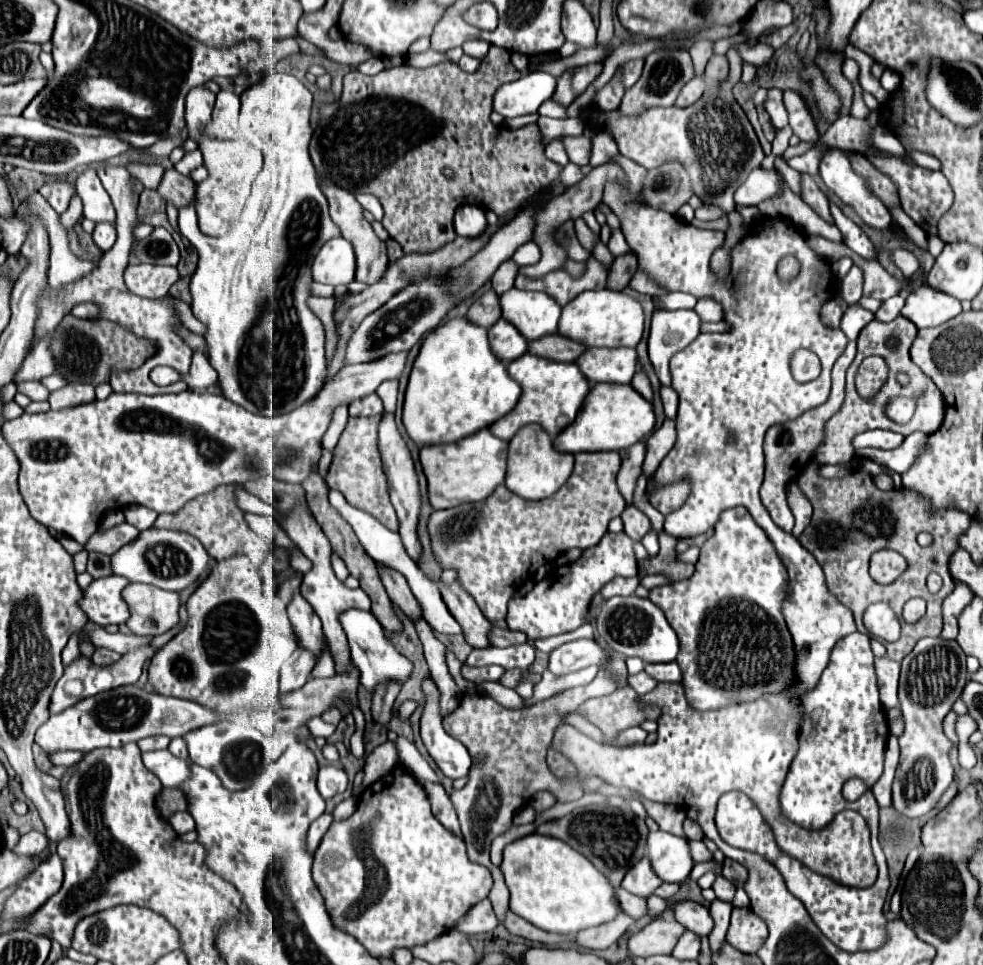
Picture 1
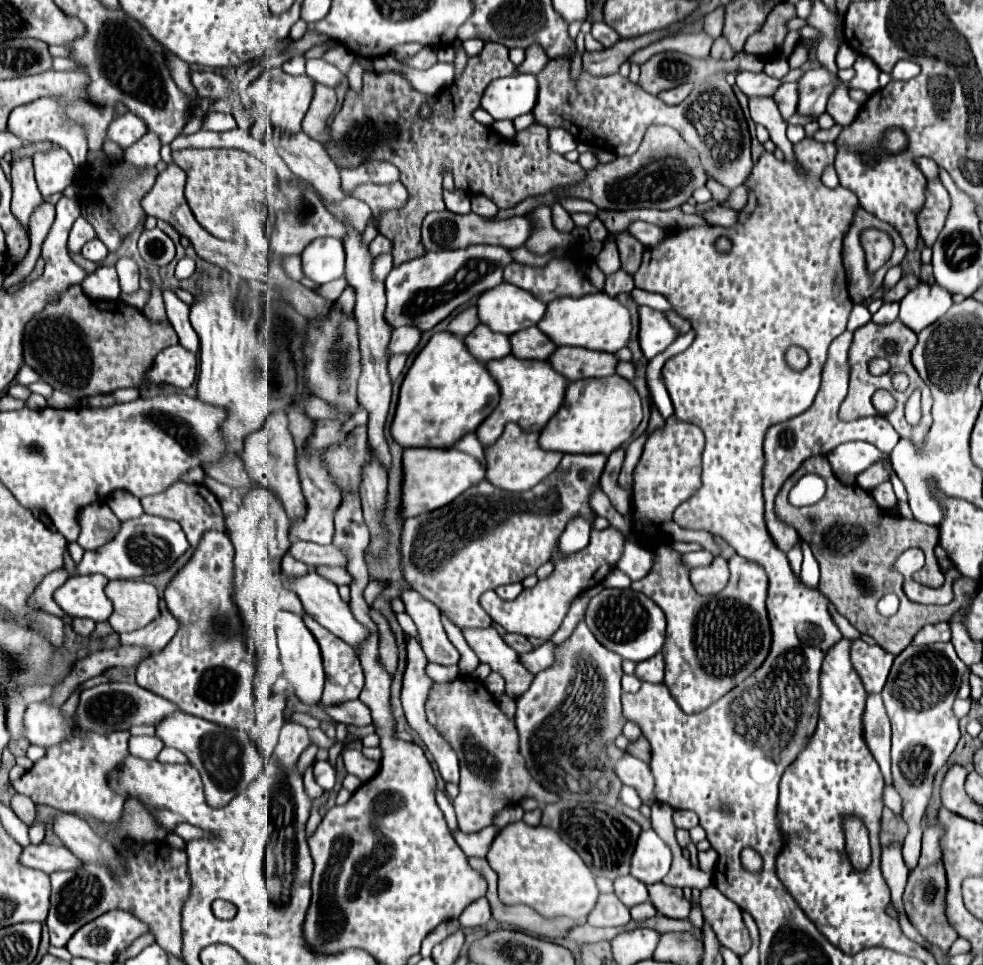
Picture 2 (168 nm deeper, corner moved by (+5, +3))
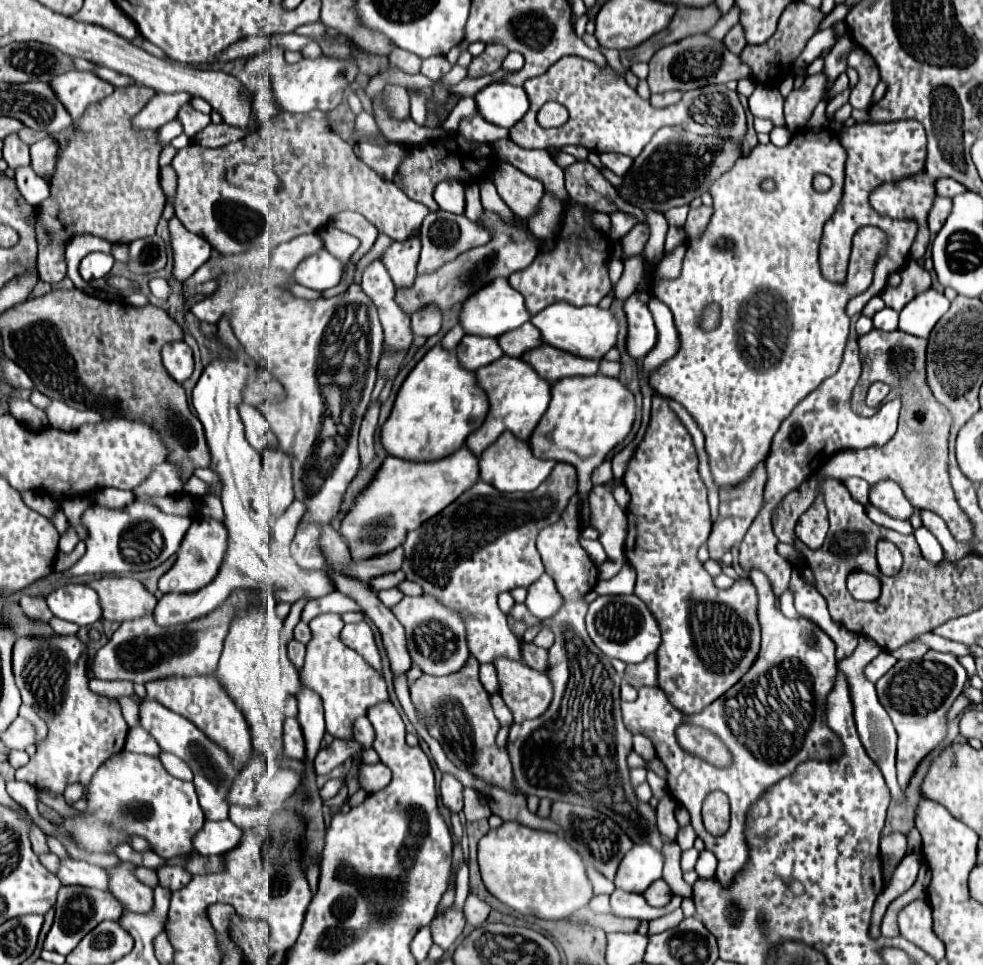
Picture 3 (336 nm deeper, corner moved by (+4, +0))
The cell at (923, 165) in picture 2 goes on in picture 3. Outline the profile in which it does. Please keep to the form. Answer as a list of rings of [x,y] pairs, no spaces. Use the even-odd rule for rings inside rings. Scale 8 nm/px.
[[[939,179],[937,181],[937,195],[941,195],[941,197],[955,197],[955,195],[959,195],[959,193],[965,193],[967,189],[959,183],[959,181],[955,181],[955,179]]]

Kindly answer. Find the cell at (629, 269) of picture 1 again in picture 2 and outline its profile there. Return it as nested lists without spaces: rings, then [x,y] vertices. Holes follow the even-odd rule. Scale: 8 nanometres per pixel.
[[[620,232],[616,236],[616,240],[618,240],[618,250],[620,250],[622,270],[628,274],[634,274],[642,260],[642,244],[628,232]]]

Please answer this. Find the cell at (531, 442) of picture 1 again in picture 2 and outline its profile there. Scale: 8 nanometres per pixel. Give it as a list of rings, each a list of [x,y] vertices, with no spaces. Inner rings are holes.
[[[510,422],[510,424],[506,424],[502,436],[494,444],[486,446],[486,460],[488,460],[488,470],[486,470],[488,482],[492,482],[496,488],[502,488],[508,492],[526,492],[556,470],[556,466],[562,460],[562,452],[542,450],[538,446],[536,432],[524,432],[518,424]]]

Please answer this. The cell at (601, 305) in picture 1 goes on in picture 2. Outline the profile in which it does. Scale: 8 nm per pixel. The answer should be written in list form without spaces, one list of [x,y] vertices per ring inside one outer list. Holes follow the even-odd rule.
[[[596,292],[580,298],[558,298],[550,302],[546,316],[542,318],[542,324],[538,324],[538,328],[546,336],[550,336],[556,346],[582,346],[590,350],[618,352],[630,340],[632,318],[628,308],[616,298],[608,296],[606,292]]]

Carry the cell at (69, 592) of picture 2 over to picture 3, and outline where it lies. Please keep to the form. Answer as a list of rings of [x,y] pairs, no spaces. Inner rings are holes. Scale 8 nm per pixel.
[[[63,585],[47,595],[47,607],[59,619],[75,625],[93,625],[101,619],[101,607],[95,591],[87,585]]]

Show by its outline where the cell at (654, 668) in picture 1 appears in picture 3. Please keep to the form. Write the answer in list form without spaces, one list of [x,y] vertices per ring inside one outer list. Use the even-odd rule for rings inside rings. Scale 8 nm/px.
[[[649,655],[645,661],[635,663],[635,665],[627,665],[627,669],[623,671],[623,679],[633,685],[635,689],[639,687],[655,687],[657,685],[657,659],[655,655]]]

